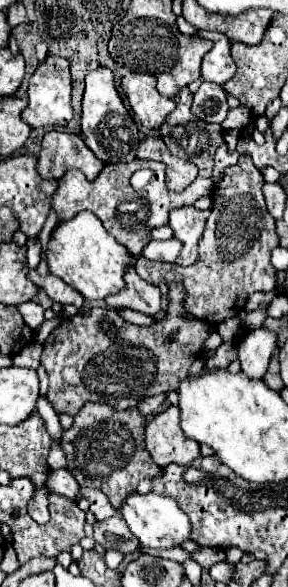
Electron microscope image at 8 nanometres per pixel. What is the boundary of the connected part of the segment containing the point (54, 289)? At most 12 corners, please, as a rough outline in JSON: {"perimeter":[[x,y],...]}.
{"perimeter":[[57,276],[29,278],[47,292],[53,302],[83,306],[83,296]]}

